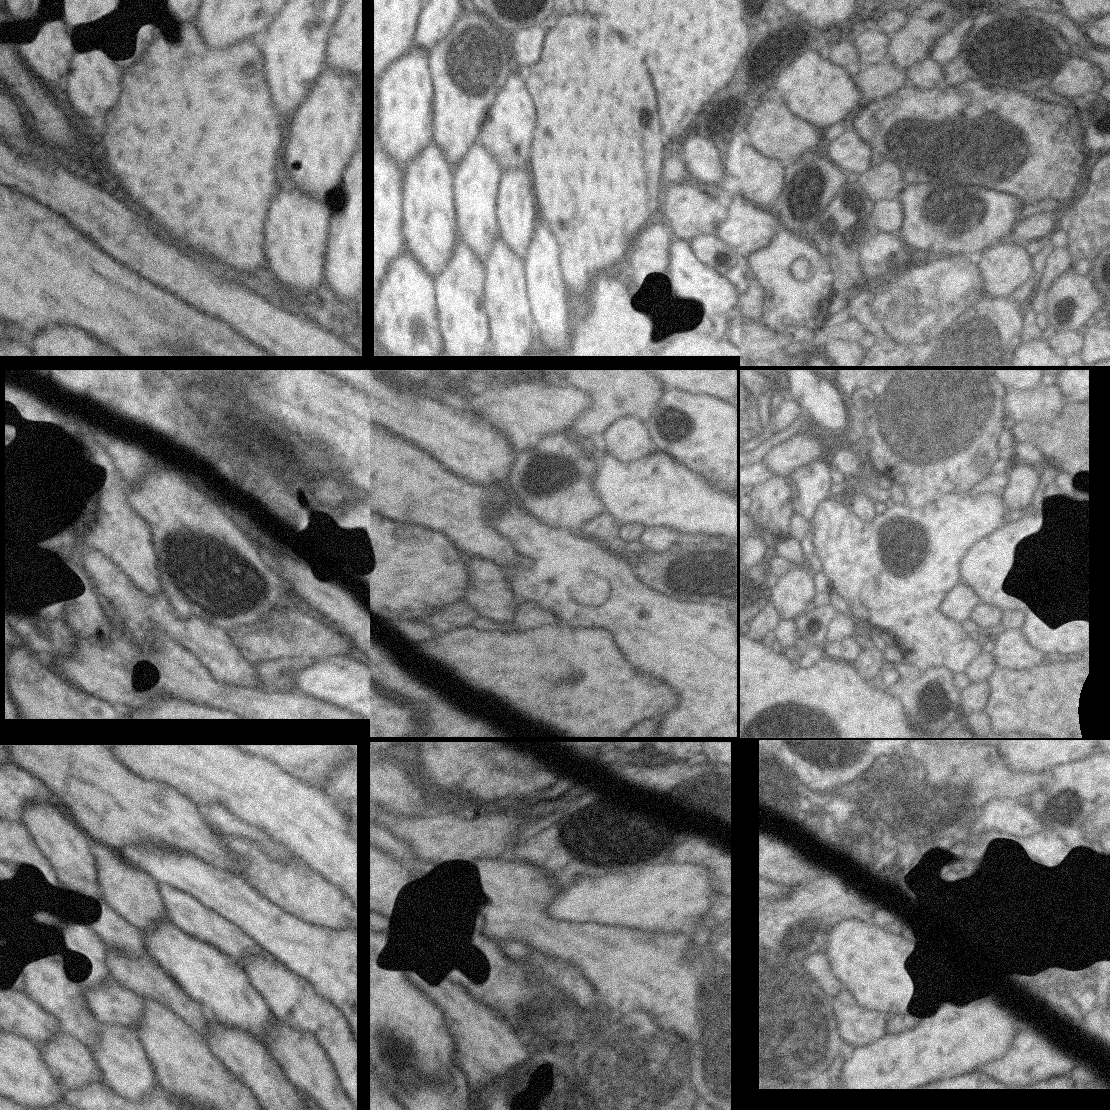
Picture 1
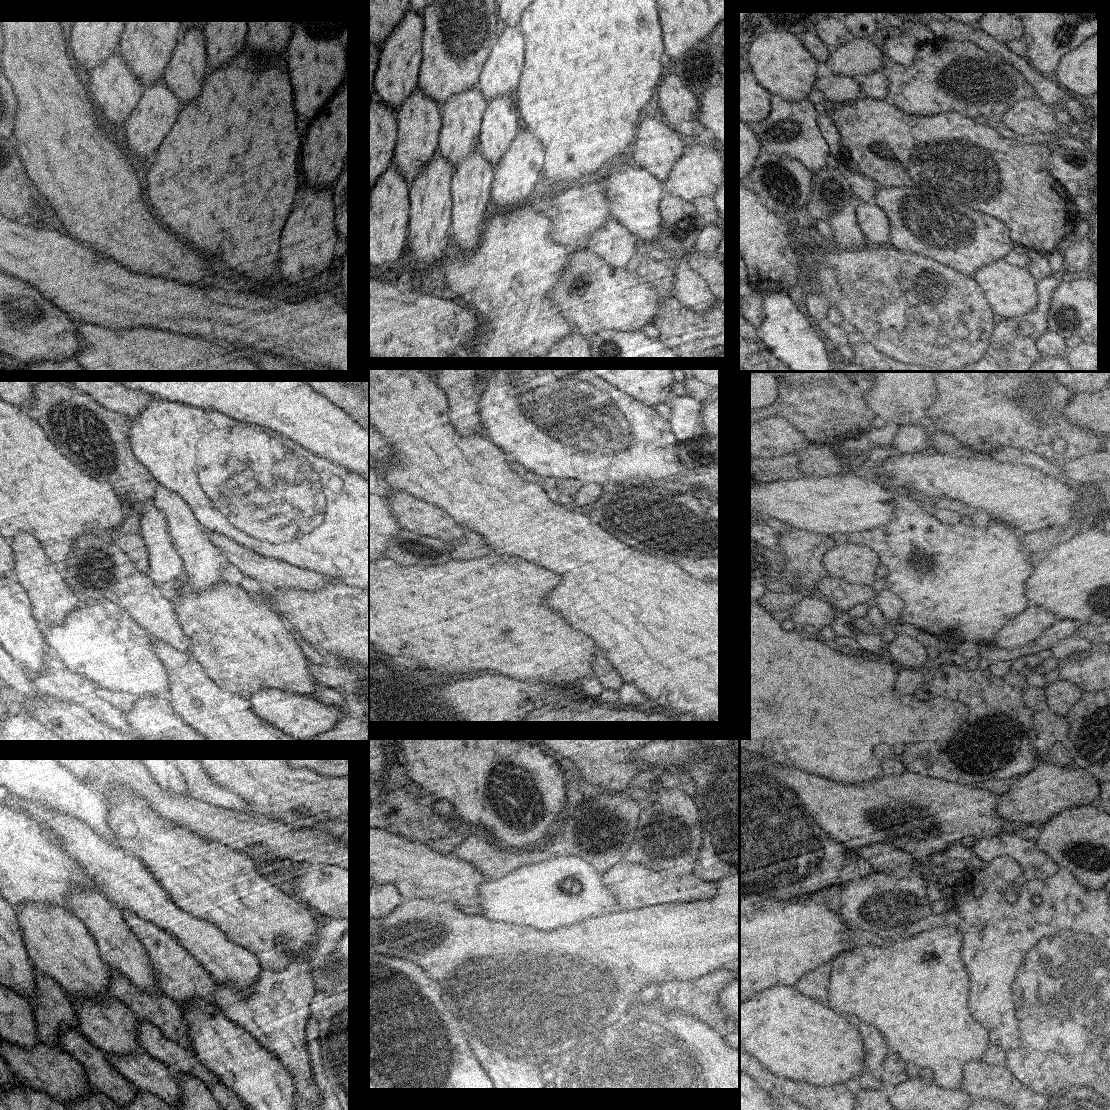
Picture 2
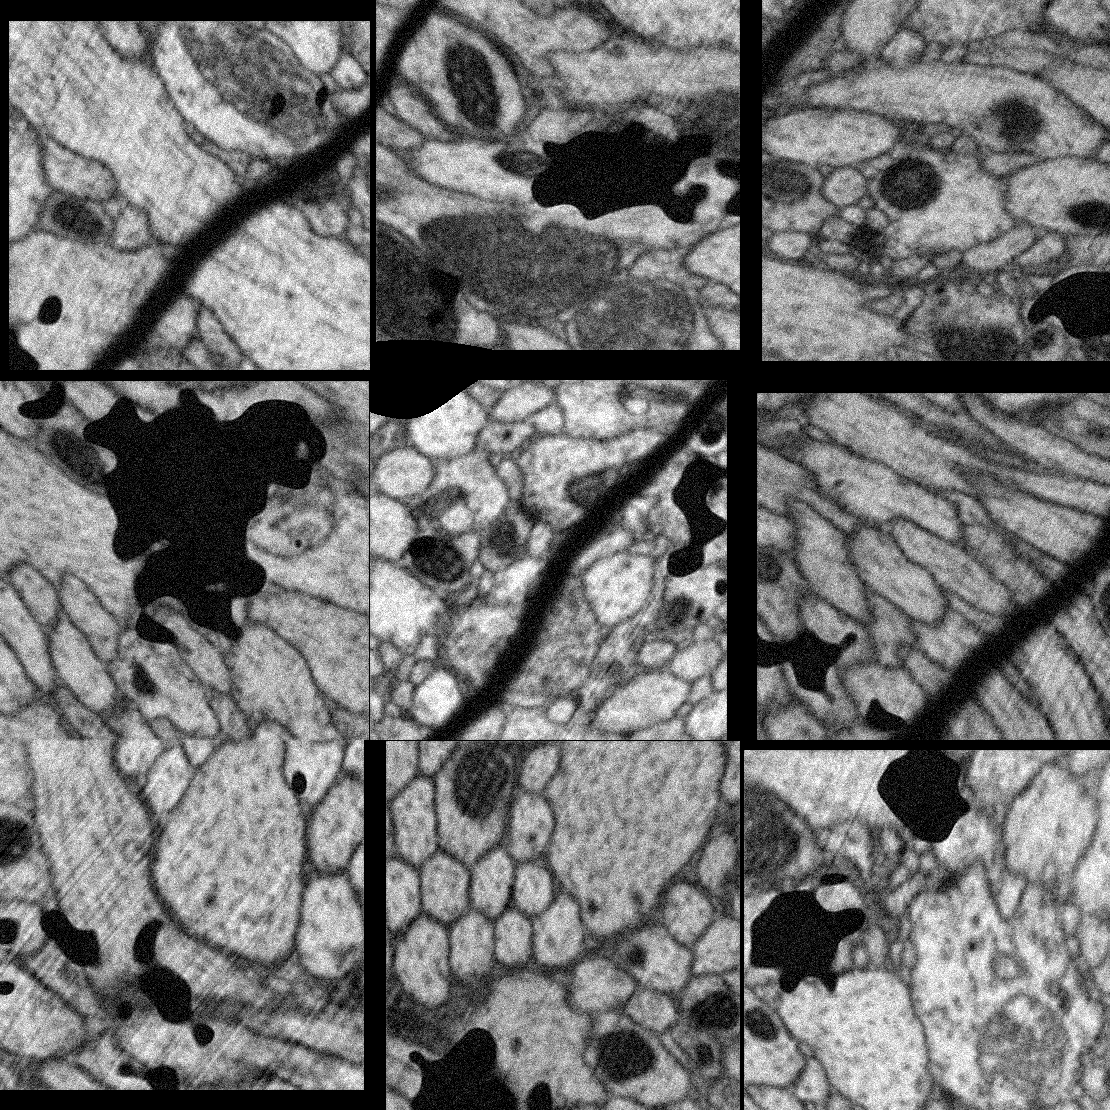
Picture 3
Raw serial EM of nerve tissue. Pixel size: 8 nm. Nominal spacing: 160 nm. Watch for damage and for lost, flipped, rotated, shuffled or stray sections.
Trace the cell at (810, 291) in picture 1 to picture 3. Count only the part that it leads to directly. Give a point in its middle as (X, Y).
(392, 607)

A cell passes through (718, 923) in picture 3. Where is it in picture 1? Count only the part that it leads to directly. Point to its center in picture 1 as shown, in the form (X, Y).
(744, 230)

